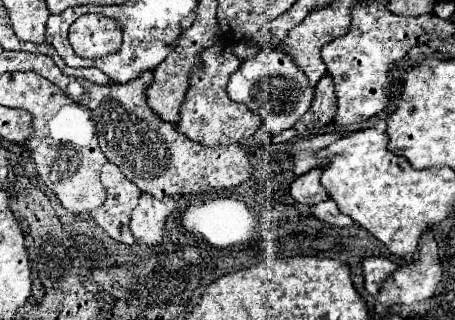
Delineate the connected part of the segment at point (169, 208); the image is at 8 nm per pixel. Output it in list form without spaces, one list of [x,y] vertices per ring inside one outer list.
[[[142,194],[138,206],[132,212],[130,230],[138,242],[156,246],[164,240],[164,230],[168,218],[174,214],[174,198],[158,200],[150,194]]]

